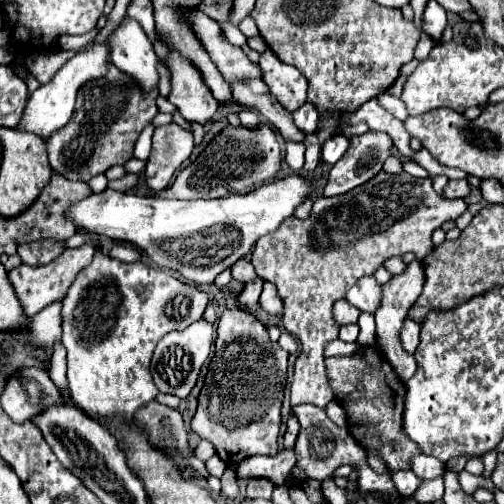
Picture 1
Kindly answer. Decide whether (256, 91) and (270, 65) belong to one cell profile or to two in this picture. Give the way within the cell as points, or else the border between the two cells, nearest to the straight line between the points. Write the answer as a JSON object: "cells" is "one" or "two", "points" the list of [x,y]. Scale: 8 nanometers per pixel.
{"cells":"two","points":[[261,77],[264,84],[267,84],[272,96],[292,114]]}

